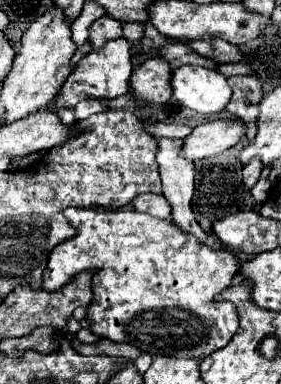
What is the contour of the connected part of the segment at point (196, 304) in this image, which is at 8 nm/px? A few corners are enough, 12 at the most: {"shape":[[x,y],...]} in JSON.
{"shape":[[65,209],[43,289],[95,271],[91,331],[201,361],[239,271],[169,219]]}

